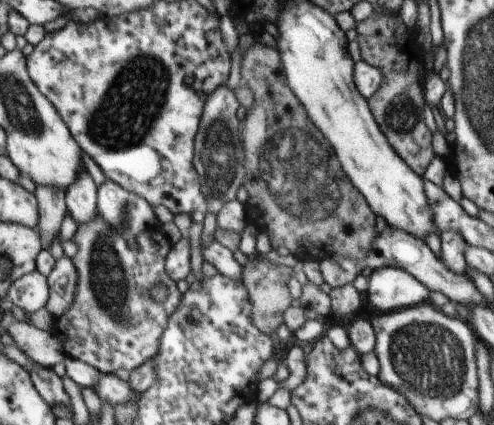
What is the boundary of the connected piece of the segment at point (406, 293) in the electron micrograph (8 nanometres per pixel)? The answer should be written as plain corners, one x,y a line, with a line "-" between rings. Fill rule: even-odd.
386,265
373,269
364,303
383,313
429,302
428,294
428,288
409,272

